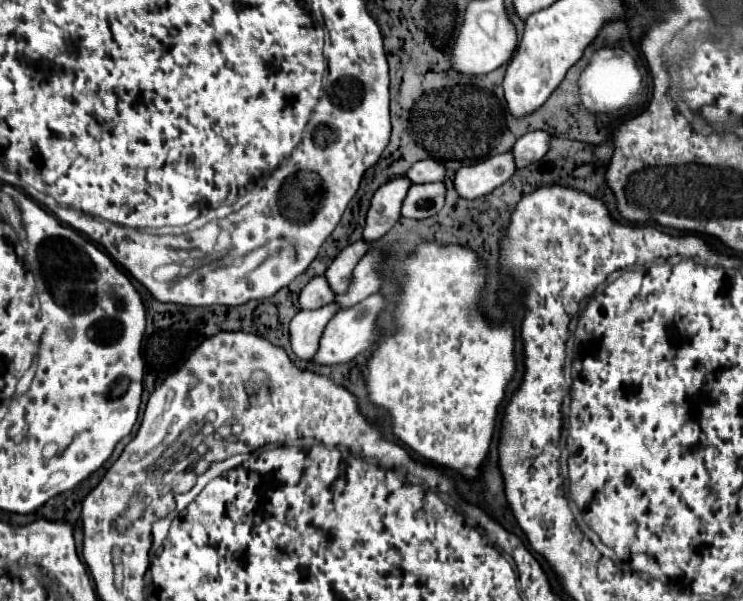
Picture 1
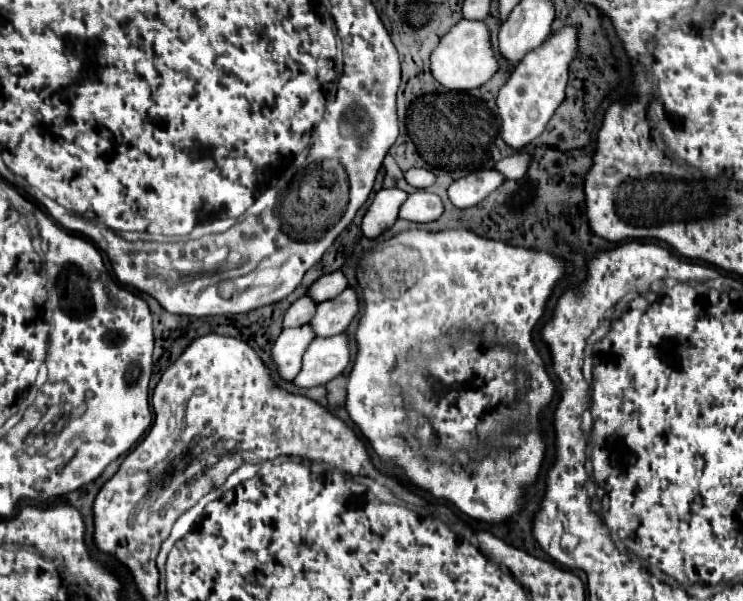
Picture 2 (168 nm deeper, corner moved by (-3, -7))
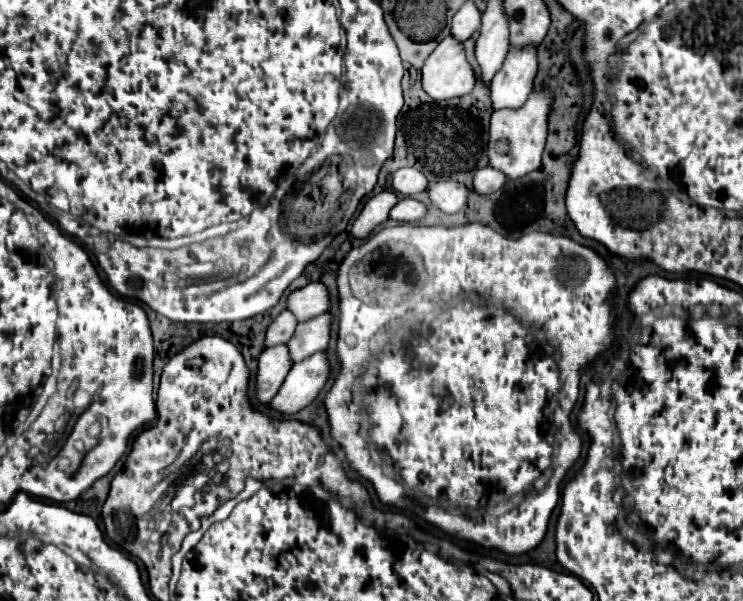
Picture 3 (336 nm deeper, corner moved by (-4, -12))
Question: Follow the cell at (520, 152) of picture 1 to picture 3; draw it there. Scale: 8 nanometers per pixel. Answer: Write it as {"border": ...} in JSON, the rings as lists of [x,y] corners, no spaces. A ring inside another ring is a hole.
{"border":[[[492,166],[476,170],[476,174],[474,174],[474,192],[478,192],[478,194],[492,194],[492,192],[500,190],[502,186],[506,186],[508,180],[510,178],[504,172],[498,172]]]}

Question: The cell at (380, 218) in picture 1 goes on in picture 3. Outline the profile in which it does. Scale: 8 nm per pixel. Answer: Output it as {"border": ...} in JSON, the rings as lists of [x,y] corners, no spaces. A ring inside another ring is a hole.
{"border":[[[380,192],[376,196],[372,196],[362,212],[358,214],[354,226],[352,226],[352,234],[356,238],[366,238],[376,226],[380,226],[382,222],[388,220],[390,216],[390,210],[398,204],[398,198],[394,192]]]}

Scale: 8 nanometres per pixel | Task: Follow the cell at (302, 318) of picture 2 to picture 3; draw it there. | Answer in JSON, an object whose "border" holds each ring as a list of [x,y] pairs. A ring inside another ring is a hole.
{"border":[[[284,310],[284,312],[268,326],[268,332],[266,332],[266,346],[286,344],[286,342],[292,338],[296,326],[298,326],[296,316],[294,316],[290,310]]]}

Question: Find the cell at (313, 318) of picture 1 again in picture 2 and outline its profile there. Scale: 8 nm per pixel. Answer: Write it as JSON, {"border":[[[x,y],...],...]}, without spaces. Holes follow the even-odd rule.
{"border":[[[309,325],[283,329],[277,341],[271,347],[271,359],[279,371],[279,377],[285,381],[293,381],[301,369],[301,357],[307,345],[313,341],[313,331]]]}

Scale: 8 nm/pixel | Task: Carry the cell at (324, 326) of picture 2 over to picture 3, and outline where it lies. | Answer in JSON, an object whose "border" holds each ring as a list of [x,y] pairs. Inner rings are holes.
{"border":[[[324,312],[312,320],[300,322],[288,344],[292,362],[300,362],[300,360],[312,356],[314,352],[326,350],[328,342],[330,342],[332,322],[334,322],[334,314],[330,314],[330,312]]]}

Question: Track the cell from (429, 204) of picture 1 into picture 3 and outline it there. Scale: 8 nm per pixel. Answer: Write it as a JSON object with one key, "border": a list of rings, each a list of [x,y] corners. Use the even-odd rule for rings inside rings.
{"border":[[[406,198],[406,200],[400,200],[392,208],[390,218],[396,220],[396,222],[418,222],[426,214],[428,214],[428,208],[422,202],[414,200],[414,198]]]}

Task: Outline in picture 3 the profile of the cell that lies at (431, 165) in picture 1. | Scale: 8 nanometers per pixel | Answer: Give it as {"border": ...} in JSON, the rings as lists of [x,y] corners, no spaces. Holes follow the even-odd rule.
{"border":[[[400,168],[394,172],[392,186],[402,194],[418,194],[428,188],[428,178],[416,168]]]}

